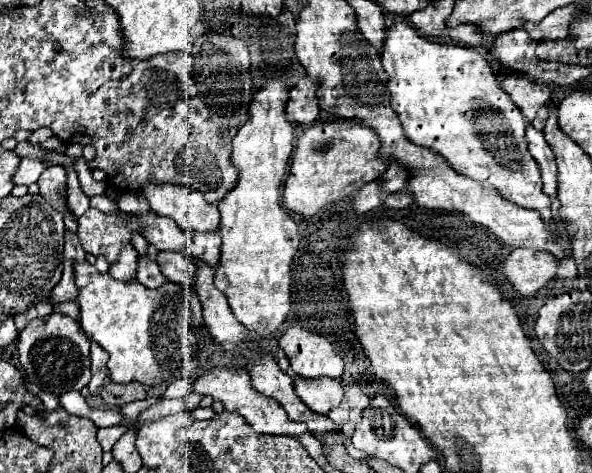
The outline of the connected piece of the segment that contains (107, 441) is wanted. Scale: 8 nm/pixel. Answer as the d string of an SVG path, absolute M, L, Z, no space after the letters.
M118 425L118 427L102 427L102 429L98 429L98 443L100 443L100 447L102 447L104 451L112 451L114 443L116 443L126 431L128 431L128 429L122 427L122 425Z

